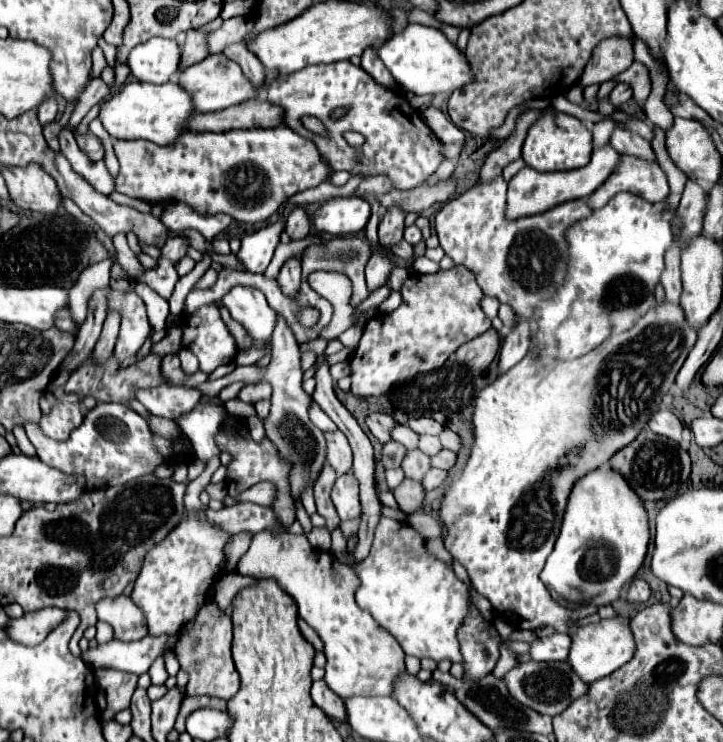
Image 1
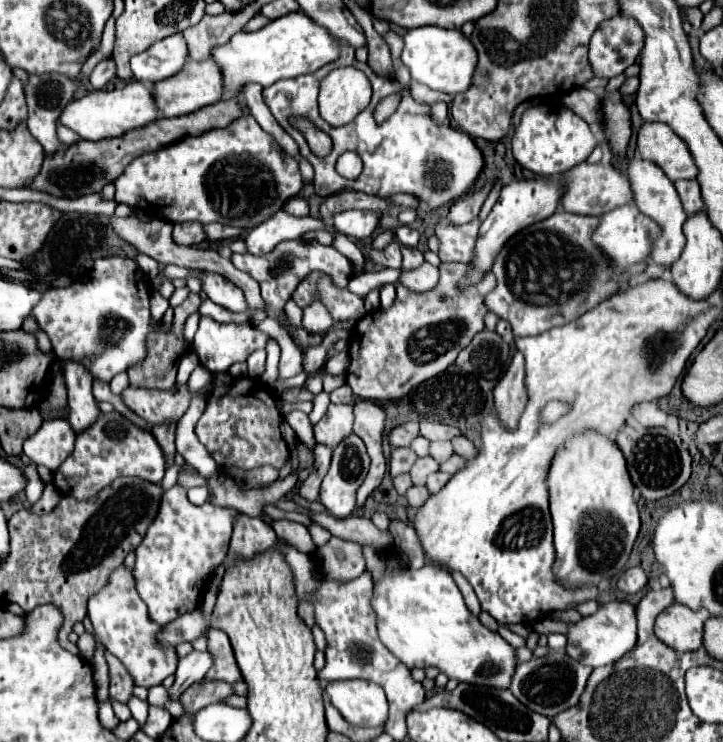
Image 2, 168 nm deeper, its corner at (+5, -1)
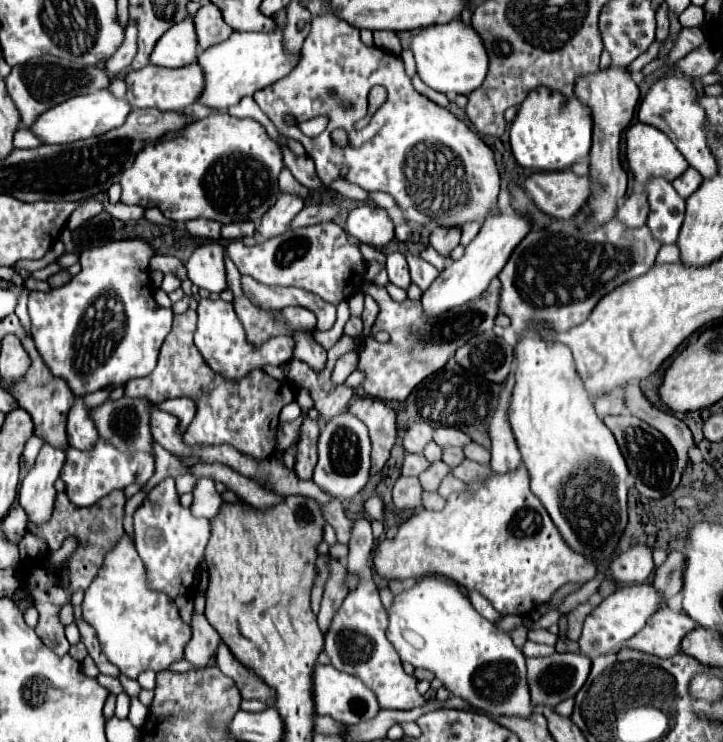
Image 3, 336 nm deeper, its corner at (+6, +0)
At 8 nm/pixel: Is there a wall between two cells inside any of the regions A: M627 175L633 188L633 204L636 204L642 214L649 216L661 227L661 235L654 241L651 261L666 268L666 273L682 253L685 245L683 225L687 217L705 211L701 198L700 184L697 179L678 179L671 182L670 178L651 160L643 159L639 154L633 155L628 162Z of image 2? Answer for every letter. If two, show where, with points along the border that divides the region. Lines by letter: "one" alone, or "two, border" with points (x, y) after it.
A: two, border (673, 183), (683, 211), (687, 216)

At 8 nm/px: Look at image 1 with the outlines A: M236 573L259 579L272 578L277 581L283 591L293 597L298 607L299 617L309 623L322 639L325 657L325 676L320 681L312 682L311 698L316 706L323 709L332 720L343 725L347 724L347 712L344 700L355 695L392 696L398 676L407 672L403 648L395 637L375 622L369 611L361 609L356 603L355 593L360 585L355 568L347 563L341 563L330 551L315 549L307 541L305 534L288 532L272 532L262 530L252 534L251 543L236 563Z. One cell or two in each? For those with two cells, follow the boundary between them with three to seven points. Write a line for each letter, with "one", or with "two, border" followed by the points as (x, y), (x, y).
A: two, border (324, 679), (324, 682), (343, 700)

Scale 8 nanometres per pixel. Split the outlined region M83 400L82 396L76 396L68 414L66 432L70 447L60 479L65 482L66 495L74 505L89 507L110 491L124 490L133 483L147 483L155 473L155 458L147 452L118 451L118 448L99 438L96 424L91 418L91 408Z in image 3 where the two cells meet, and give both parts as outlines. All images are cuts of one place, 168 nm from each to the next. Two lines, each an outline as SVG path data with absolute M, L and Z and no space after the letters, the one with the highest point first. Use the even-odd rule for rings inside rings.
M76 396L68 414L66 432L69 445L73 449L86 452L90 451L100 438L91 418L91 408L83 400L82 396Z
M98 439L90 451L80 451L69 447L66 461L61 470L60 479L65 482L66 495L74 505L89 507L99 499L108 495L110 491L124 490L133 483L144 484L155 473L155 458L147 452L121 452L118 448L107 444L104 439Z

